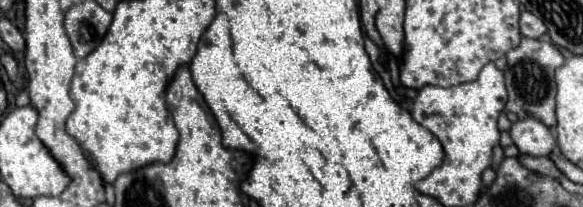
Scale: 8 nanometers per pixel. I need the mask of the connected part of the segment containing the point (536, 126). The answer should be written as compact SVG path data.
M534 117L520 119L520 121L512 123L510 137L522 153L534 155L534 157L548 155L556 147L552 129Z

